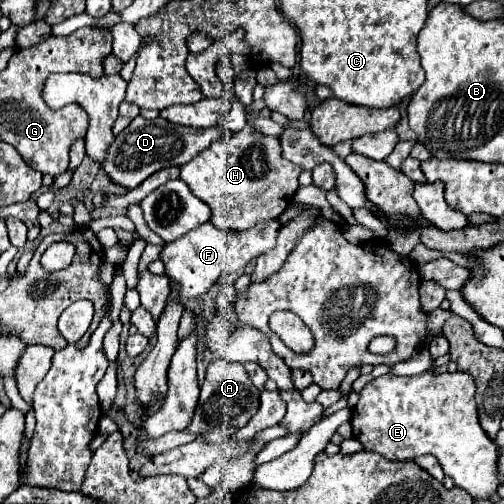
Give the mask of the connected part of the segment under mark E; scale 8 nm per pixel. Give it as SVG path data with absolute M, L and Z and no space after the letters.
M424 372L418 376L380 376L368 382L362 392L356 408L352 410L352 428L354 438L364 446L364 450L378 452L386 460L414 460L424 454L432 454L442 464L446 476L450 476L456 486L464 488L474 500L490 500L492 494L500 488L498 480L498 446L484 434L478 422L476 402L474 402L474 380L470 374L432 374Z

